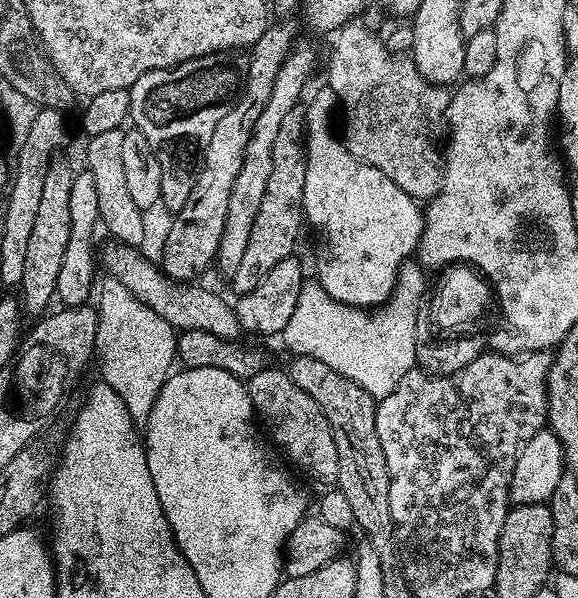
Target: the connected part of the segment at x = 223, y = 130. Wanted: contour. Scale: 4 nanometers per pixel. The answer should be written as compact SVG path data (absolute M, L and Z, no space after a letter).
M278 20L271 23L263 32L262 38L252 45L248 54L250 58L246 60L241 93L227 116L214 126L204 158L200 162L200 173L196 175L194 190L190 190L190 198L186 198L186 206L182 206L182 210L171 217L172 225L164 236L164 253L158 260L164 273L172 280L195 281L196 271L207 264L211 265L216 259L216 251L222 242L222 230L226 226L226 210L230 210L230 190L234 190L234 178L238 178L238 170L242 170L246 144L263 107L270 100L278 70L296 42L296 28L292 22Z

